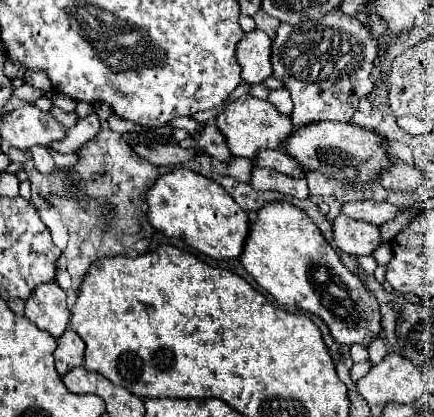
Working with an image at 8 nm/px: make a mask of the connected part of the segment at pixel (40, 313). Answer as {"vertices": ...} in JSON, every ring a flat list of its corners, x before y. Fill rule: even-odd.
{"vertices":[[44,283,26,301,26,317,52,337,60,337,68,327,66,293,56,283]]}

